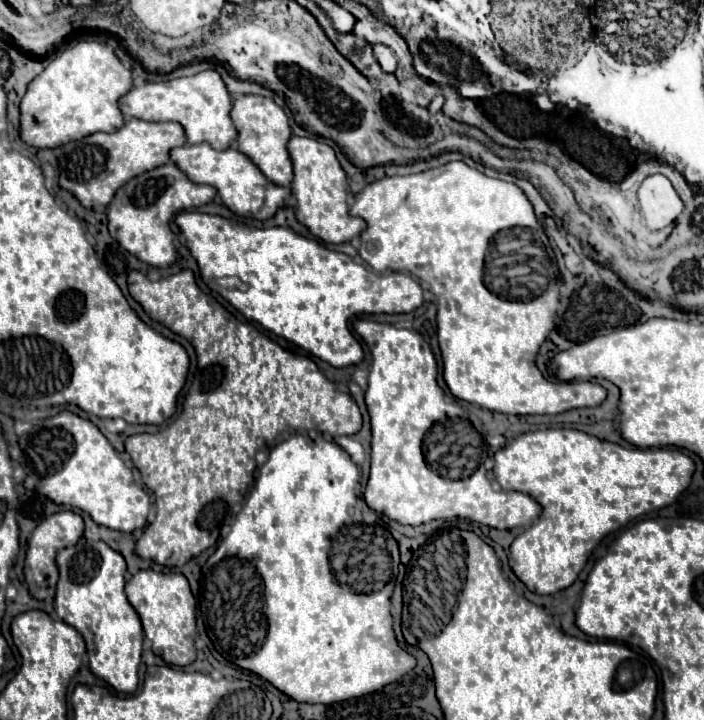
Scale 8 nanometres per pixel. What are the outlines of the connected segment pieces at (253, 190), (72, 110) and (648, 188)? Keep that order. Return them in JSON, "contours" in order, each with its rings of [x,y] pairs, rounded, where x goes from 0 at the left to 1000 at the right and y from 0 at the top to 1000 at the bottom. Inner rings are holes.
{"contours":[[[[263,200],[254,206],[243,208],[240,222],[266,242],[266,247],[277,256],[297,256],[308,264],[308,272],[320,289],[334,294],[337,300],[351,300],[351,303],[365,303],[365,306],[379,306],[385,303],[393,289],[402,286],[402,278],[413,269],[411,261],[391,258],[382,253],[368,233],[345,217],[334,206],[320,206],[320,208],[303,208],[297,200]]],[[[112,56],[95,64],[72,89],[44,111],[27,156],[30,194],[50,206],[81,206],[98,194],[115,194],[132,183],[166,183],[175,158],[166,139],[186,125],[186,100],[151,60]]],[[[922,244],[908,261],[911,297],[925,319],[939,319],[962,306],[970,294],[970,281],[962,272],[953,253],[939,244]]]]}

